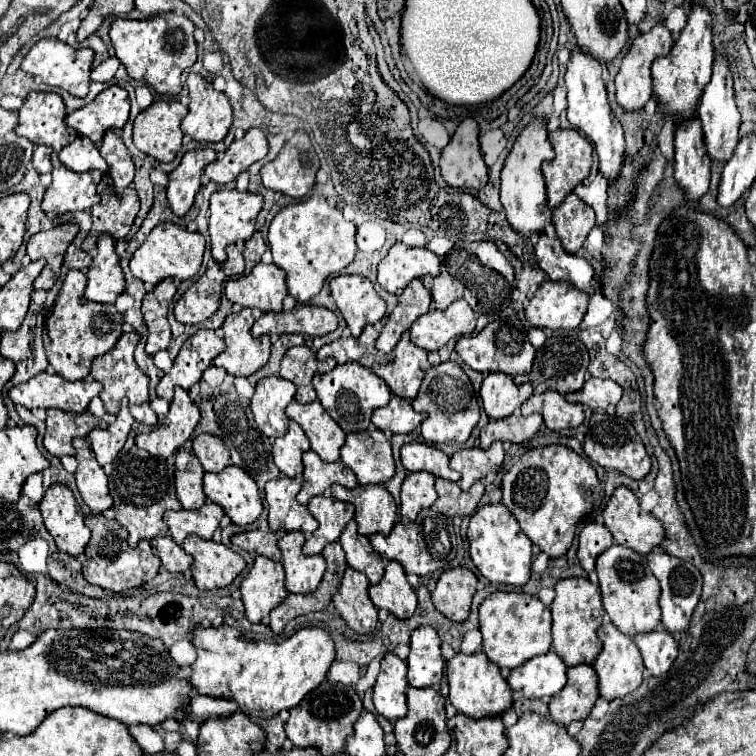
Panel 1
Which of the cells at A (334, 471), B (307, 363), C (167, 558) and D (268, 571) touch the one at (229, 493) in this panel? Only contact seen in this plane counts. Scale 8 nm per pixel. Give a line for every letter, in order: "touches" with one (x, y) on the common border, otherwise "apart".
A: apart
B: apart
C: apart
D: apart

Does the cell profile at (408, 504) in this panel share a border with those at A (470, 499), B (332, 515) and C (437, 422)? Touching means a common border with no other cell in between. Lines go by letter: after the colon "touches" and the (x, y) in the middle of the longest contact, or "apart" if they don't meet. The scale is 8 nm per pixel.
A: touches (436, 491)
B: apart
C: apart

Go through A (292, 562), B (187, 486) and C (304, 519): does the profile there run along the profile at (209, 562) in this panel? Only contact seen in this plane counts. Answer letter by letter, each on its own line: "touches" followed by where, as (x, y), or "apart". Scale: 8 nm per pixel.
A: apart
B: apart
C: apart

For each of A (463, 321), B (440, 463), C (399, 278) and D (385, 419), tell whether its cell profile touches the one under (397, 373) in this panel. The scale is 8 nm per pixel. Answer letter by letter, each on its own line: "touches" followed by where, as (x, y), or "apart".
A: touches (414, 343)
B: apart
C: apart
D: touches (401, 397)

